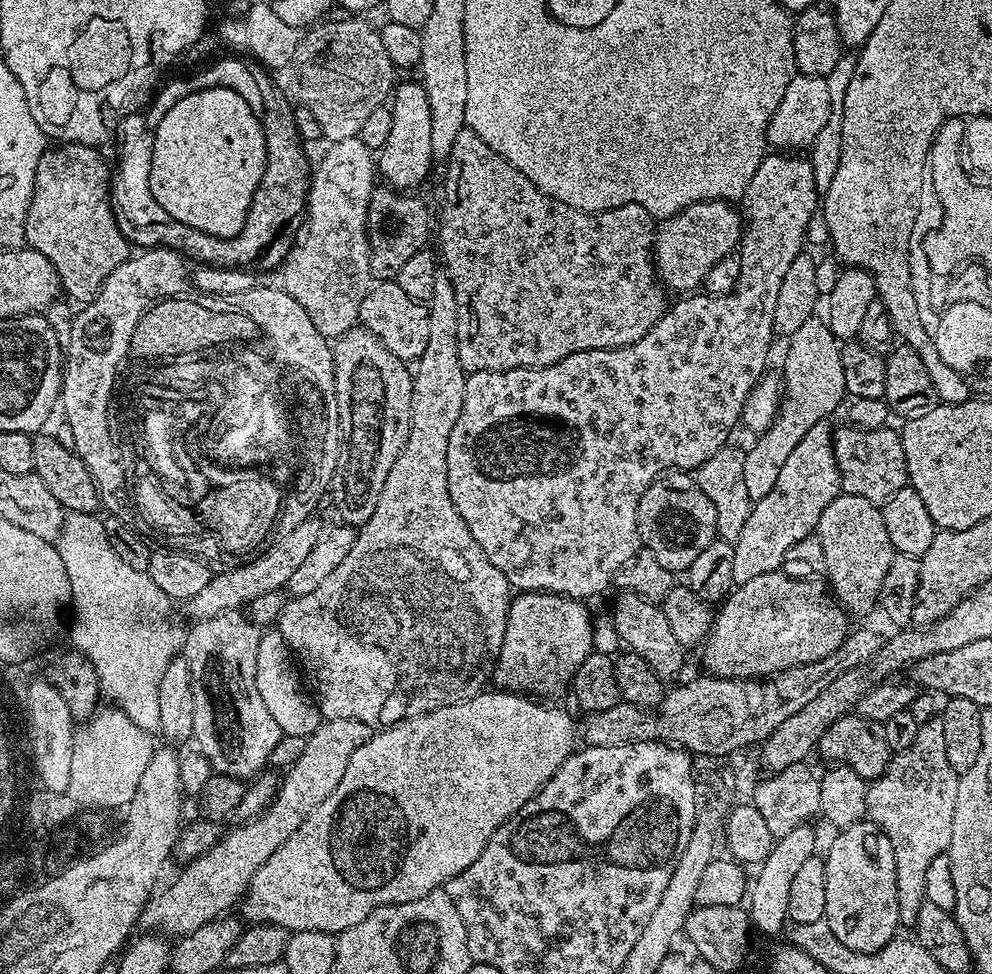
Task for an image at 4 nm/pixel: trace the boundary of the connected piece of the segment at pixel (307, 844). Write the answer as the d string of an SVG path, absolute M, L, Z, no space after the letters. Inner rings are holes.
M485 690L468 700L442 706L438 710L430 710L426 714L418 714L409 720L392 724L389 728L373 731L370 739L358 746L358 750L354 750L354 755L346 766L346 774L342 774L342 782L338 782L334 794L330 794L330 798L326 798L326 802L322 802L322 806L318 806L318 810L314 810L314 814L310 814L306 822L302 822L302 826L298 826L298 830L294 830L294 834L290 834L290 838L286 838L286 842L278 846L274 854L270 854L270 858L266 858L266 862L262 862L262 866L258 866L242 897L243 919L252 924L276 924L288 929L289 933L339 934L350 926L358 926L362 918L382 906L414 902L414 898L422 898L443 889L447 880L462 874L462 870L466 870L466 866L470 866L470 862L474 862L474 858L482 854L494 830L498 830L498 826L502 826L502 822L509 820L522 806L526 806L526 802L530 802L536 791L555 774L558 766L566 762L566 758L574 751L572 743L575 740L578 740L578 728L574 720L572 724L570 713L555 708L552 702L541 702L527 694L503 690Z

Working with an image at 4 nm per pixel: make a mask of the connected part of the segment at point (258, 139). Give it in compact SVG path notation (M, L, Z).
M200 88L194 94L186 94L186 98L182 98L178 102L167 105L163 109L164 117L157 124L154 124L152 134L152 161L150 162L150 194L154 194L158 206L162 206L162 210L166 210L169 221L185 224L186 226L194 226L194 230L202 230L211 236L218 238L230 238L234 234L238 234L238 230L242 230L242 226L246 222L246 214L250 210L250 202L254 198L254 190L258 190L258 182L262 178L262 170L266 162L266 142L264 141L264 125L261 117L254 110L250 110L250 106L246 106L246 102L238 94L234 94L234 90L229 88Z

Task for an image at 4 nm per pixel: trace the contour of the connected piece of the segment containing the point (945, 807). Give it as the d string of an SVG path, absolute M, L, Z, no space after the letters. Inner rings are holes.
M937 718L922 724L918 730L918 738L914 738L910 750L895 753L884 773L869 783L866 794L867 819L876 824L882 830L882 834L890 838L890 846L894 846L899 920L903 927L910 928L915 925L918 910L925 901L926 870L930 862L945 855L950 846L950 838L954 834L954 802L958 802L959 781L960 776L952 769L950 761L946 758L946 734L942 731L942 722Z

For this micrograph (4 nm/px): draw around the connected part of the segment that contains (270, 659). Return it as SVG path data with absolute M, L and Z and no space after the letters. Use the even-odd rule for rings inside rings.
M272 626L261 631L258 642L256 681L258 694L262 694L262 702L266 702L266 710L270 710L270 718L274 718L276 727L281 733L284 731L288 736L306 738L314 734L314 730L318 730L322 722L320 709L315 699L306 691L301 673L298 671L297 661L288 649L286 638L282 638L279 627ZM300 680L302 685L300 685Z

